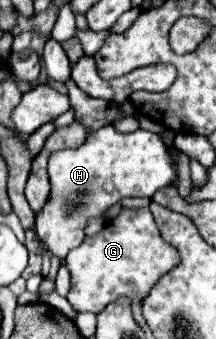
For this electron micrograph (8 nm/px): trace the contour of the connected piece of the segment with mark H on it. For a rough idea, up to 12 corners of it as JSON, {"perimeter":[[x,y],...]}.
{"perimeter":[[113,126],[53,152],[35,216],[57,258],[91,218],[177,178],[161,136]]}

